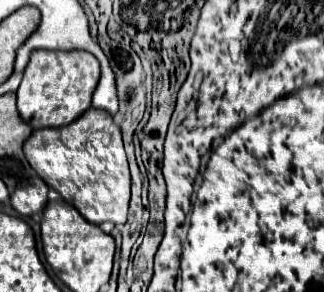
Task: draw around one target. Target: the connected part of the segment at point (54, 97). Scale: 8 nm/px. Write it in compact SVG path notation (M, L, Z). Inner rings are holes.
M33 51L23 71L23 81L17 89L17 111L33 129L61 127L75 121L85 109L91 107L91 95L99 81L99 61L87 51Z

